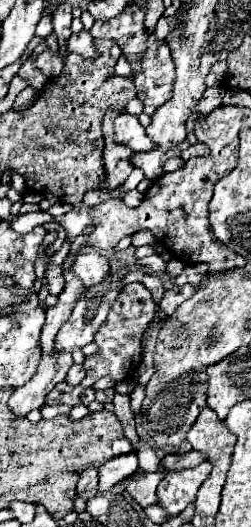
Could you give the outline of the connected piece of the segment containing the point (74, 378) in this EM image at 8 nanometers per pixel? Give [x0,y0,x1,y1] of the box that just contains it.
[66,366,86,386]

